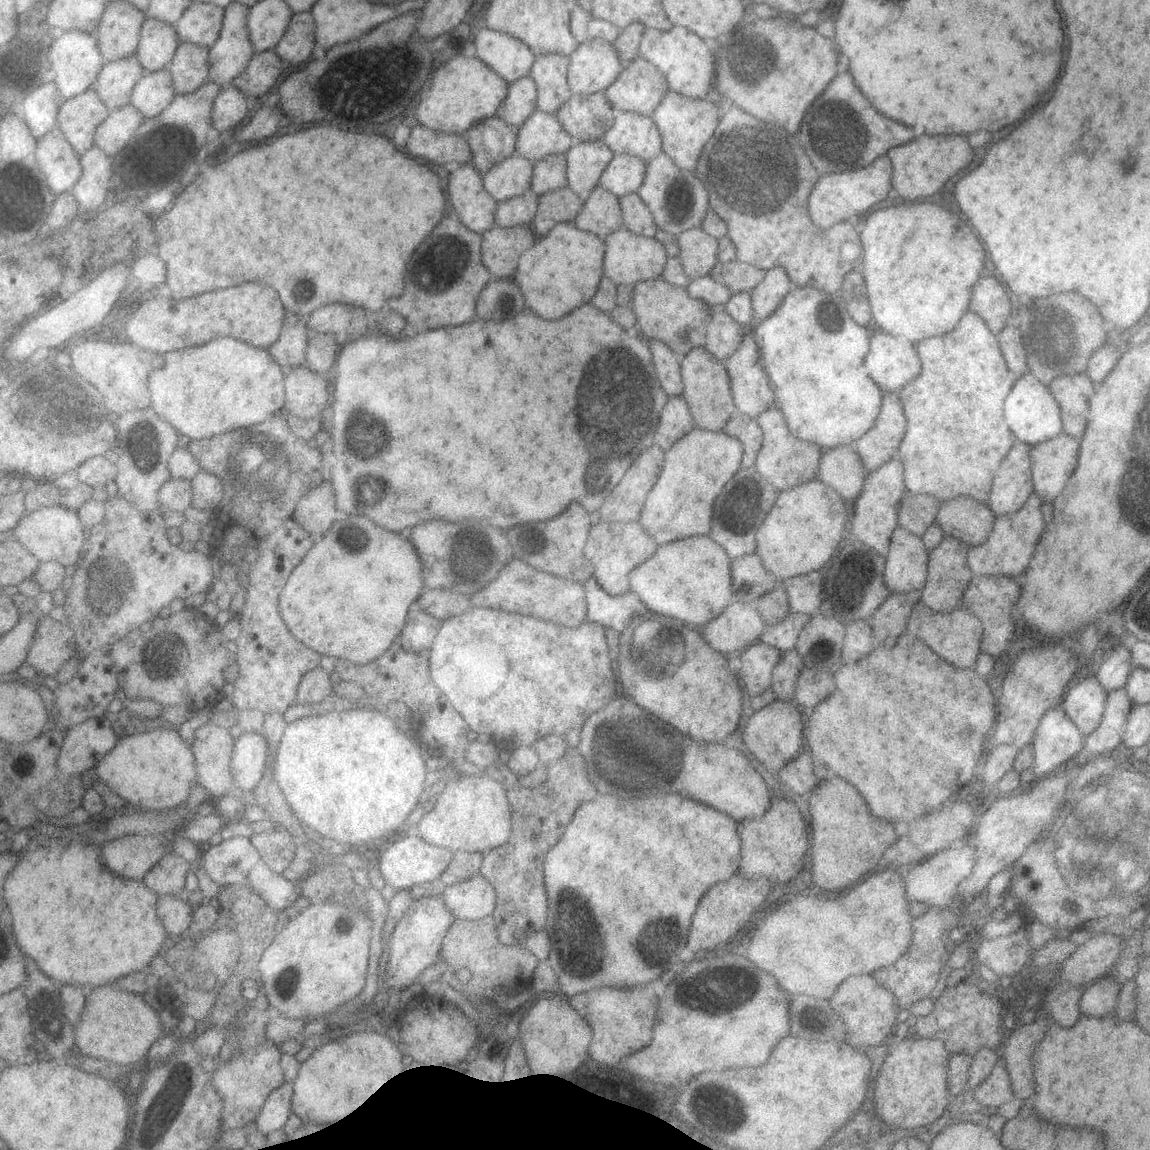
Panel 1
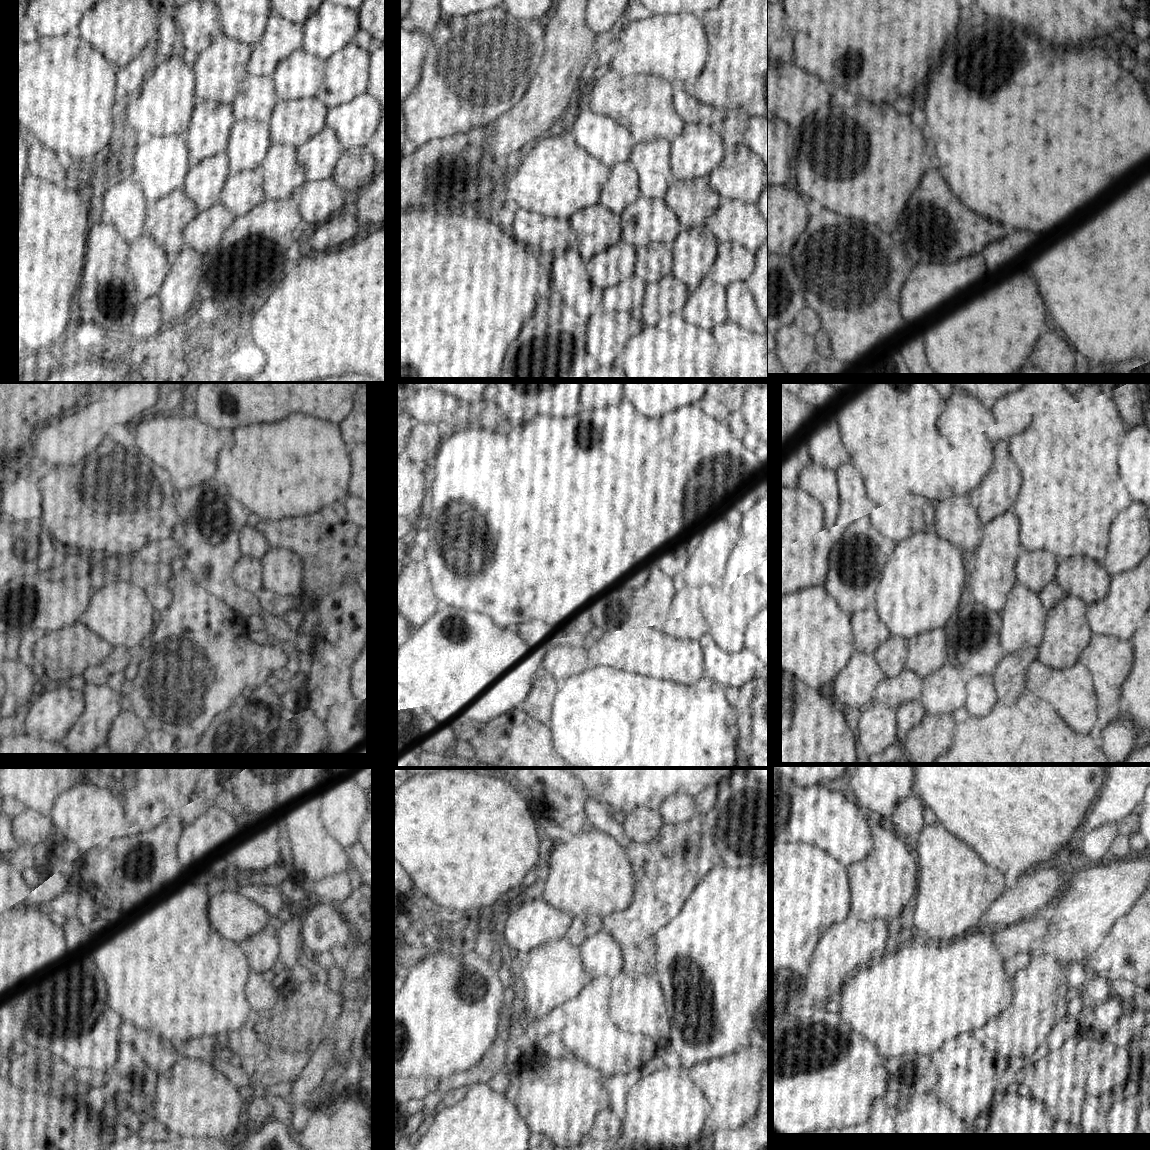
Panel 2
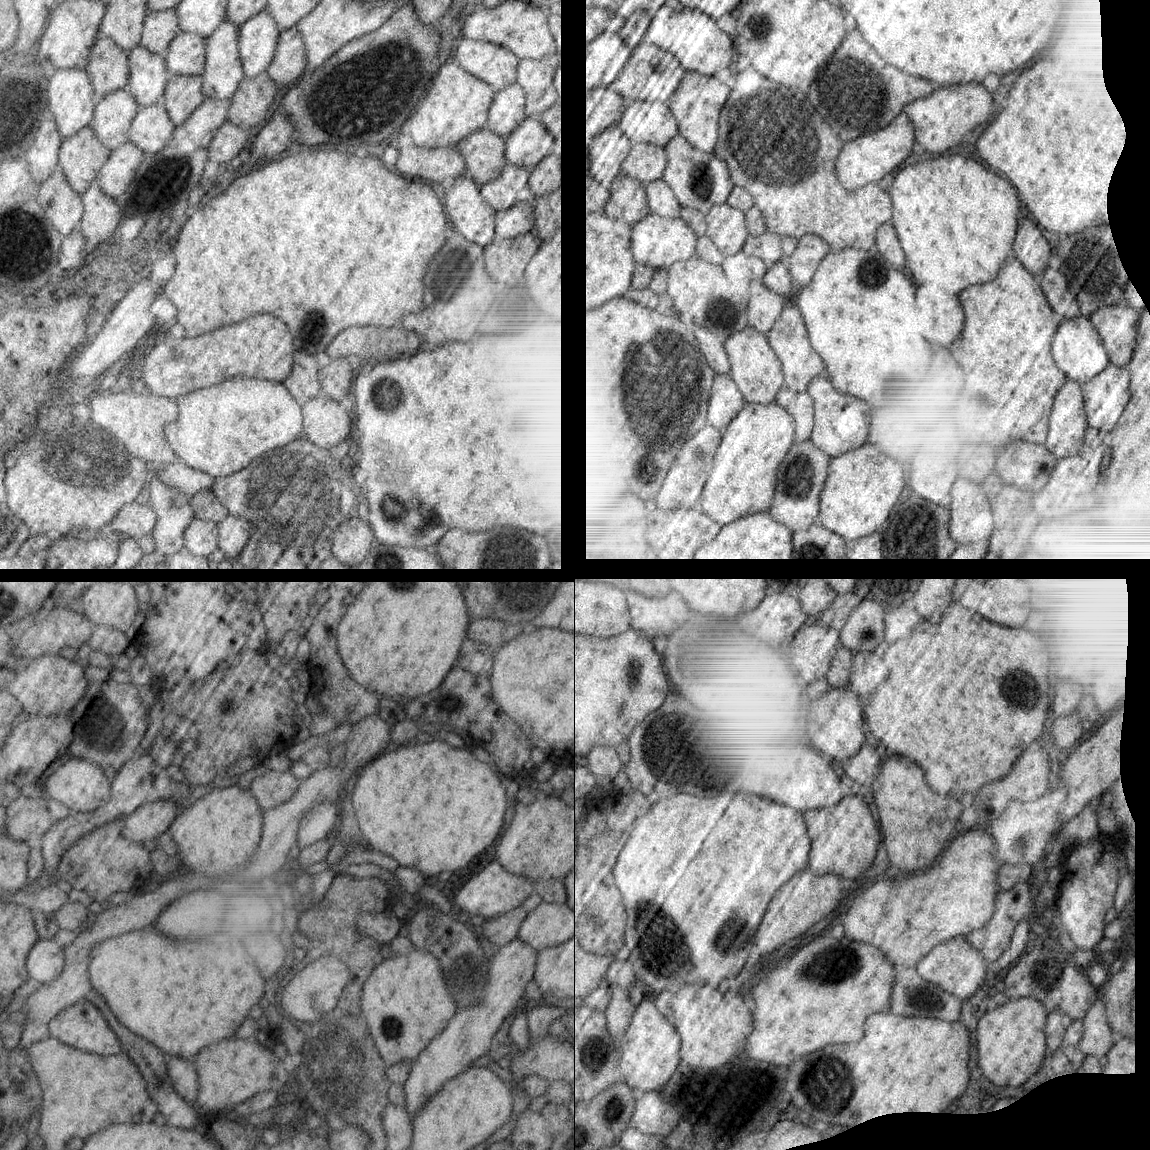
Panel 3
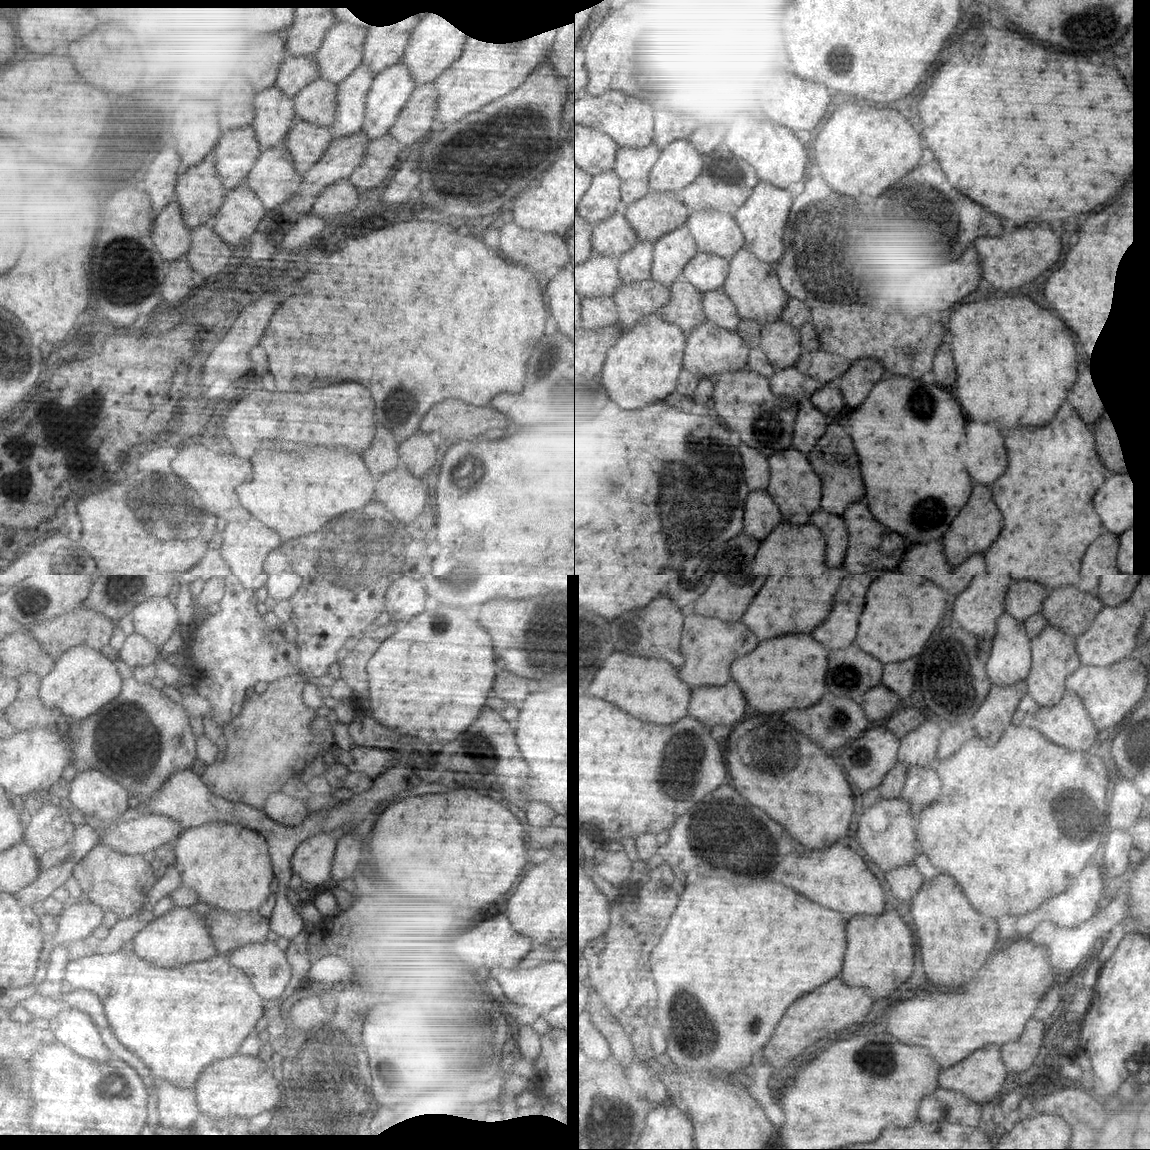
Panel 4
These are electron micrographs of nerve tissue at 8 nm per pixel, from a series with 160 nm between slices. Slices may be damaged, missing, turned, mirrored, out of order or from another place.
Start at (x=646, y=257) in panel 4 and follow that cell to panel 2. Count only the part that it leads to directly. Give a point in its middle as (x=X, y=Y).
(x=654, y=263)

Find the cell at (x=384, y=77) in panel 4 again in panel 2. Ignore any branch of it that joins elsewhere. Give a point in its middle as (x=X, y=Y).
(x=354, y=123)

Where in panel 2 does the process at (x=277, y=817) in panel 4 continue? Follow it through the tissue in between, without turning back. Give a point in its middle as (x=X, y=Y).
(x=315, y=853)

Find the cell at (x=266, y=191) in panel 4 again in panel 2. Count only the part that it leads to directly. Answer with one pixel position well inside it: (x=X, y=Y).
(x=244, y=192)

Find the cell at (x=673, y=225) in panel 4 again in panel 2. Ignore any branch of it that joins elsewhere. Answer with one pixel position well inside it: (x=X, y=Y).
(x=692, y=201)

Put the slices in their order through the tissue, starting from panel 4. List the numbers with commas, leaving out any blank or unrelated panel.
4, 3, 1, 2

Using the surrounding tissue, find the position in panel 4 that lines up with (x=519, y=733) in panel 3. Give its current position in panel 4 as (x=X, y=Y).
(x=539, y=783)

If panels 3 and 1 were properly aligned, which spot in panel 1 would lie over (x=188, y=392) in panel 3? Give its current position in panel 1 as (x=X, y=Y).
(x=172, y=355)

